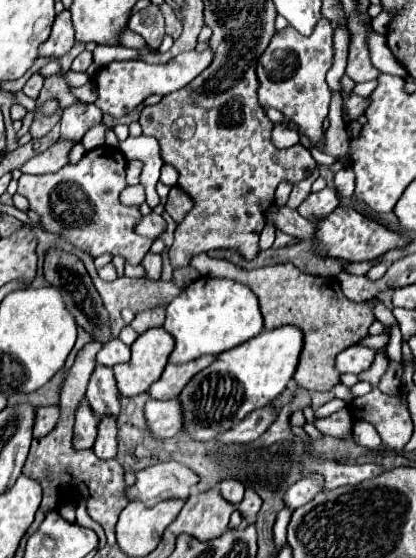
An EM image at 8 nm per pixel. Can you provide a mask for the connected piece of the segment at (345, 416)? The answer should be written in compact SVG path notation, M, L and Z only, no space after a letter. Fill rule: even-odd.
M343 407L341 411L337 411L325 419L315 421L315 427L323 435L331 435L337 439L347 439L351 435L351 425L353 425L353 417L349 413L349 407Z

